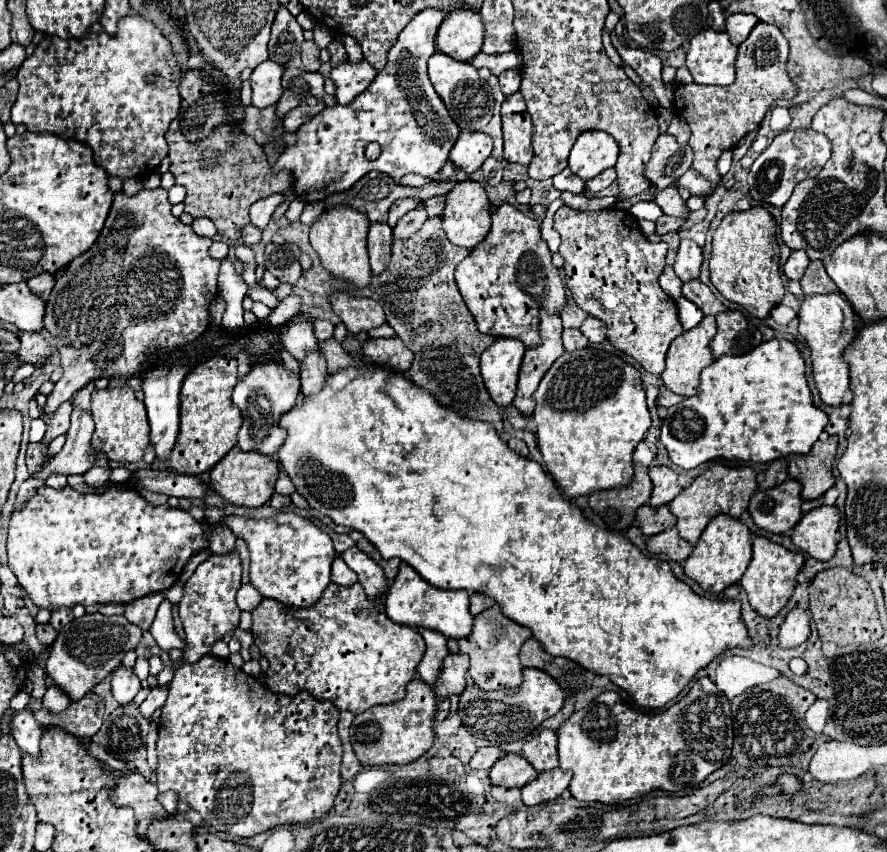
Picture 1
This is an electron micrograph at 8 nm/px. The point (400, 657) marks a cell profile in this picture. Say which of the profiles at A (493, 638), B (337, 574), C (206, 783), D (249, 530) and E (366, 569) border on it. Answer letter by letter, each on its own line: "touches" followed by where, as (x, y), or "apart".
A: apart
B: touches (343, 585)
C: touches (301, 691)
D: touches (297, 607)
E: touches (366, 592)

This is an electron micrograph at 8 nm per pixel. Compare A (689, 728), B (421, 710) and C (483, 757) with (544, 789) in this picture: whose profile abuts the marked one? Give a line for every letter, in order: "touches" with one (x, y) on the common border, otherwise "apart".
A: touches (567, 770)
B: apart
C: apart

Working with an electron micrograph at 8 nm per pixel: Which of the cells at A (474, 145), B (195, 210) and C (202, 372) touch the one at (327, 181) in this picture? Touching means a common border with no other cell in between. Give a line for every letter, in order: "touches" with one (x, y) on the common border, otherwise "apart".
A: touches (453, 145)
B: touches (283, 169)
C: apart

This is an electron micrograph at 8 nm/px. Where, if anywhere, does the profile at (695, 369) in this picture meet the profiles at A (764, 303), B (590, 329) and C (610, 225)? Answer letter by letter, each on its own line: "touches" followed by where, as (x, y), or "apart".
A: apart
B: apart
C: touches (666, 352)

